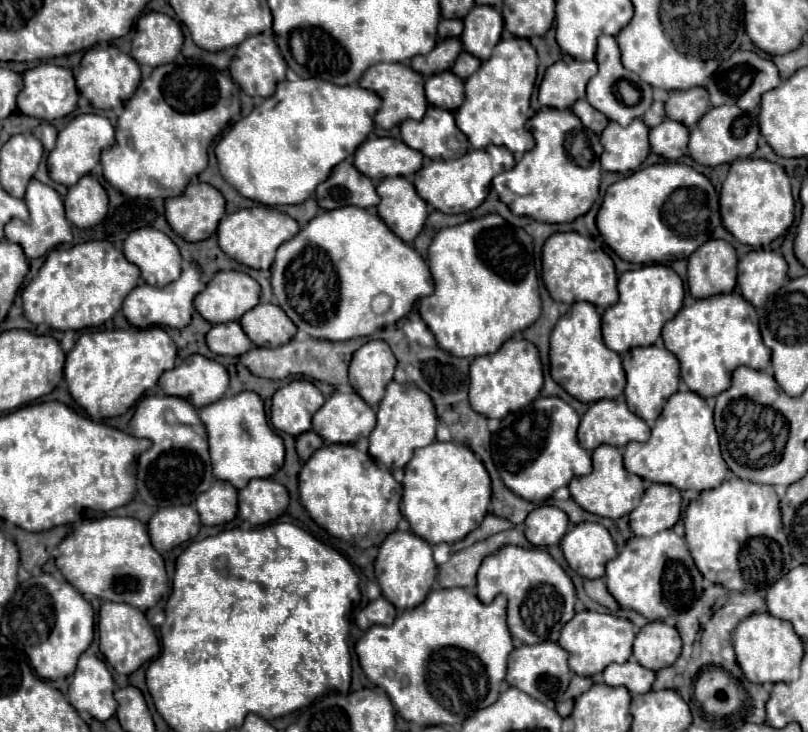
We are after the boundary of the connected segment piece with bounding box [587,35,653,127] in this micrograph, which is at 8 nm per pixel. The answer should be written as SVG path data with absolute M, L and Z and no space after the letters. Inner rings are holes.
M601 35L601 39L599 39L599 47L597 47L597 53L595 53L595 61L597 61L597 65L599 65L599 73L587 83L587 101L593 105L593 107L597 107L597 111L601 111L609 121L617 121L619 125L629 125L633 119L637 119L637 117L643 117L643 113L649 109L649 105L651 105L651 101L653 101L653 91L651 91L651 87L647 85L647 83L643 83L633 71L627 71L623 65L621 65L621 53L619 53L619 47L617 47L617 41L615 41L615 37L611 37L611 35ZM619 81L629 81L635 89L639 89L639 93L641 93L641 99L639 99L639 103L637 105L625 105L623 101L621 101L621 97L619 97L619 93L617 93L617 83Z

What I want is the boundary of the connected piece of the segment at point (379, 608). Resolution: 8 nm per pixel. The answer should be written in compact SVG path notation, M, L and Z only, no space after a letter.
M379 597L377 601L371 601L365 609L361 609L355 615L355 623L359 629L369 629L371 625L391 625L397 617L397 609L385 599Z

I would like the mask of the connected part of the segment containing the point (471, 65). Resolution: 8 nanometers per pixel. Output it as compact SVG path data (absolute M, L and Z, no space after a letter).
M463 51L459 57L457 57L457 63L453 65L453 73L461 79L467 79L469 75L473 75L473 71L477 71L477 67L481 65L481 61L473 55L469 55L467 51Z

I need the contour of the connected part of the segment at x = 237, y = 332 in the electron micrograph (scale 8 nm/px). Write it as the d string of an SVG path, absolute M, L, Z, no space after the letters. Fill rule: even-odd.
M237 321L213 325L207 333L207 345L213 353L229 357L239 357L245 351L249 351L249 347L253 347L253 343L249 341L249 337Z

